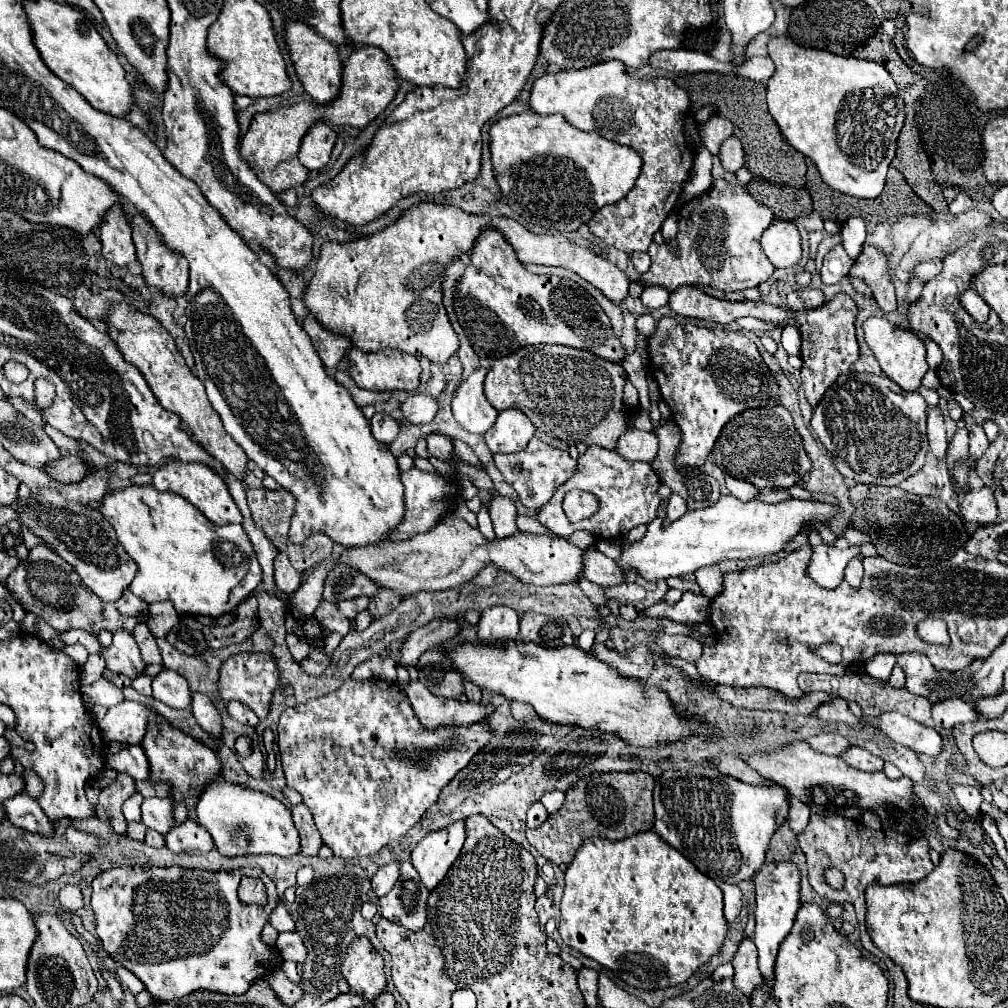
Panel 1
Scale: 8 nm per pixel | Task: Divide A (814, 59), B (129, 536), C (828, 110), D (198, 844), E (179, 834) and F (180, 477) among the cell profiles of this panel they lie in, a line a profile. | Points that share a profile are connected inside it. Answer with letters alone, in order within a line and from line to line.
A C
B
D E
F

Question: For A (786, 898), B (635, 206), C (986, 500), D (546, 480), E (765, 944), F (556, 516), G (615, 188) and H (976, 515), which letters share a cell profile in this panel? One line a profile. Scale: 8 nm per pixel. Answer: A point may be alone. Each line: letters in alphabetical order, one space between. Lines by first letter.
A E
B
C H
D
F
G

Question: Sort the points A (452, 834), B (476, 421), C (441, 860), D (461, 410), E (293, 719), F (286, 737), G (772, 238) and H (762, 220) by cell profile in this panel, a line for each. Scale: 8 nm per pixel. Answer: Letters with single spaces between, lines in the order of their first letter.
A C
B D
E F
G
H

